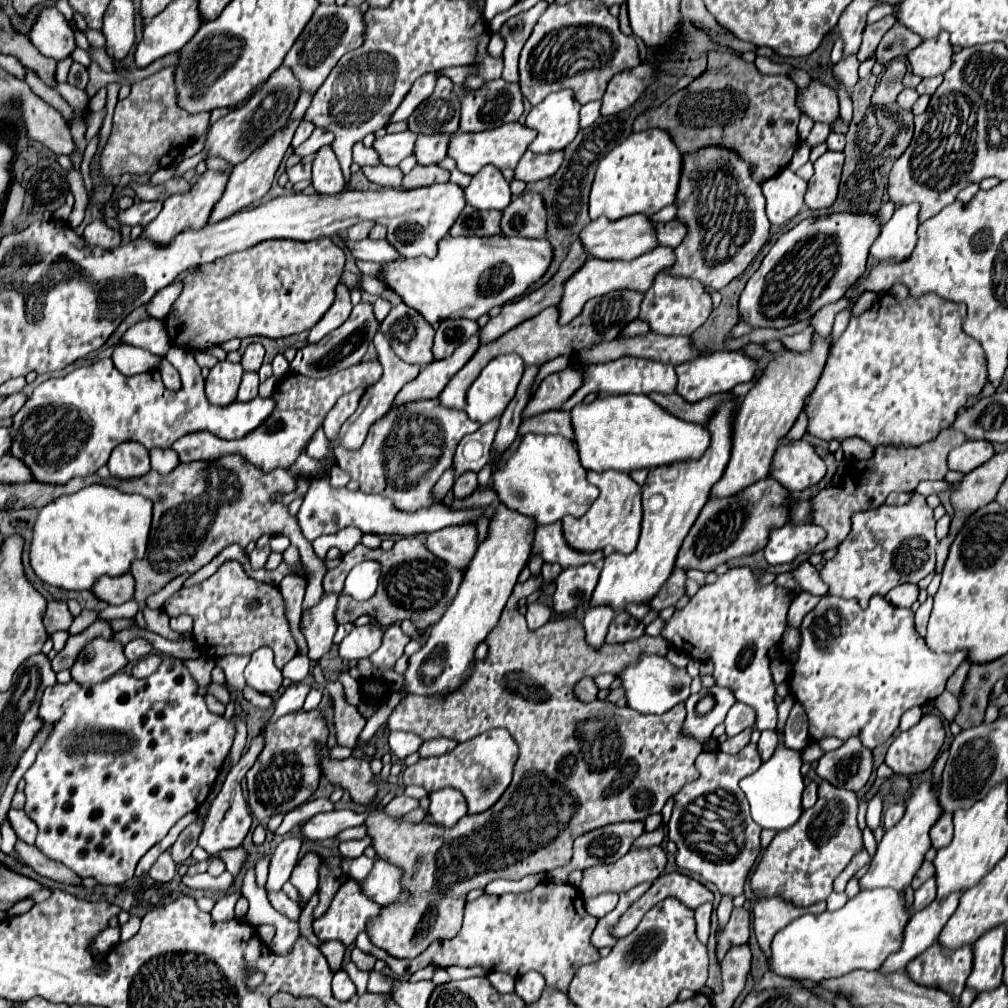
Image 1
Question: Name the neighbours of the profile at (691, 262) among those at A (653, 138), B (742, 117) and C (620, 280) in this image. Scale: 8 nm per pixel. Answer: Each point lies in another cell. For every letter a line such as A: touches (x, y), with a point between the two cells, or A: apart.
A: touches (680, 178)
B: touches (732, 151)
C: touches (673, 263)

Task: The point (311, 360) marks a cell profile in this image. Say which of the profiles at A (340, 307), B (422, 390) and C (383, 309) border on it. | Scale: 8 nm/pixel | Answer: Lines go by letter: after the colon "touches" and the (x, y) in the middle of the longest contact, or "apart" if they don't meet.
A: touches (334, 328)
B: apart
C: touches (374, 315)

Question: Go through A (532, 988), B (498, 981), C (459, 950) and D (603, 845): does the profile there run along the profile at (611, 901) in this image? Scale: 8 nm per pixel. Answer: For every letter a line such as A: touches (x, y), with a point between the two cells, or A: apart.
A: apart
B: apart
C: touches (588, 911)
D: apart

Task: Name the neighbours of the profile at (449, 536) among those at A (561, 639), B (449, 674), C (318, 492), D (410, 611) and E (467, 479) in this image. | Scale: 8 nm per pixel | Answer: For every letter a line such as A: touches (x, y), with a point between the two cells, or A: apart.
A: apart
B: touches (472, 558)
C: touches (452, 526)
D: touches (442, 559)
E: apart

